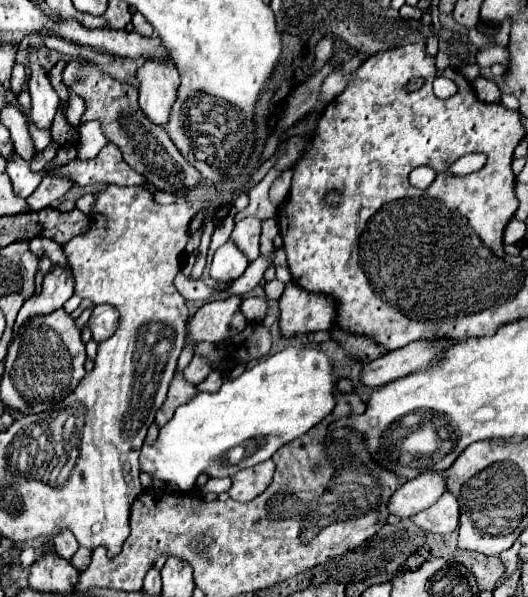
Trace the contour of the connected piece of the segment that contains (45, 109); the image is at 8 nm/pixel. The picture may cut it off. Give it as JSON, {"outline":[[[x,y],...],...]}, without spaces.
{"outline":[[[35,50],[31,52],[29,62],[33,68],[33,74],[29,78],[29,92],[31,92],[31,114],[29,114],[29,118],[37,128],[51,130],[53,118],[57,114],[57,108],[59,108],[59,96],[53,90],[53,86],[49,84],[49,78],[41,68]]]}

